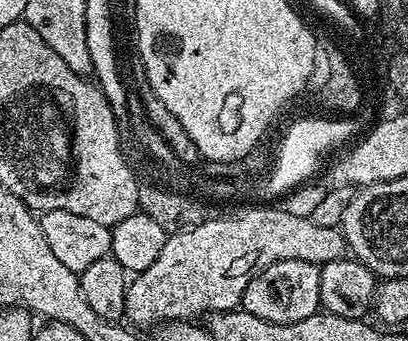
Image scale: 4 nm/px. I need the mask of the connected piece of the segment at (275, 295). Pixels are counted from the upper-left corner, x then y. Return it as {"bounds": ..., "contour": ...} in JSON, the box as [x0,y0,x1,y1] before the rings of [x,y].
{"bounds":[241,259,320,323],"contour":[[[284,259],[255,273],[246,283],[241,308],[268,323],[300,323],[320,309],[320,268],[310,261]]]}

